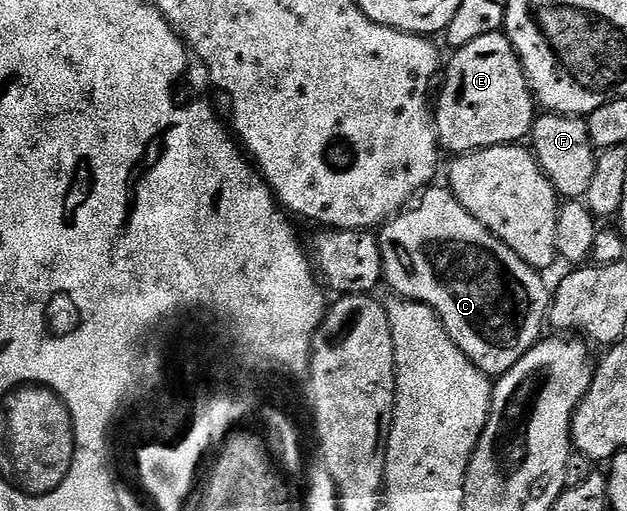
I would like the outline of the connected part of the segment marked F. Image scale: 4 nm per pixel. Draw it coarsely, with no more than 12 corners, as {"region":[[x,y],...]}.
{"region":[[537,115],[531,151],[556,195],[587,197],[587,119]]}

